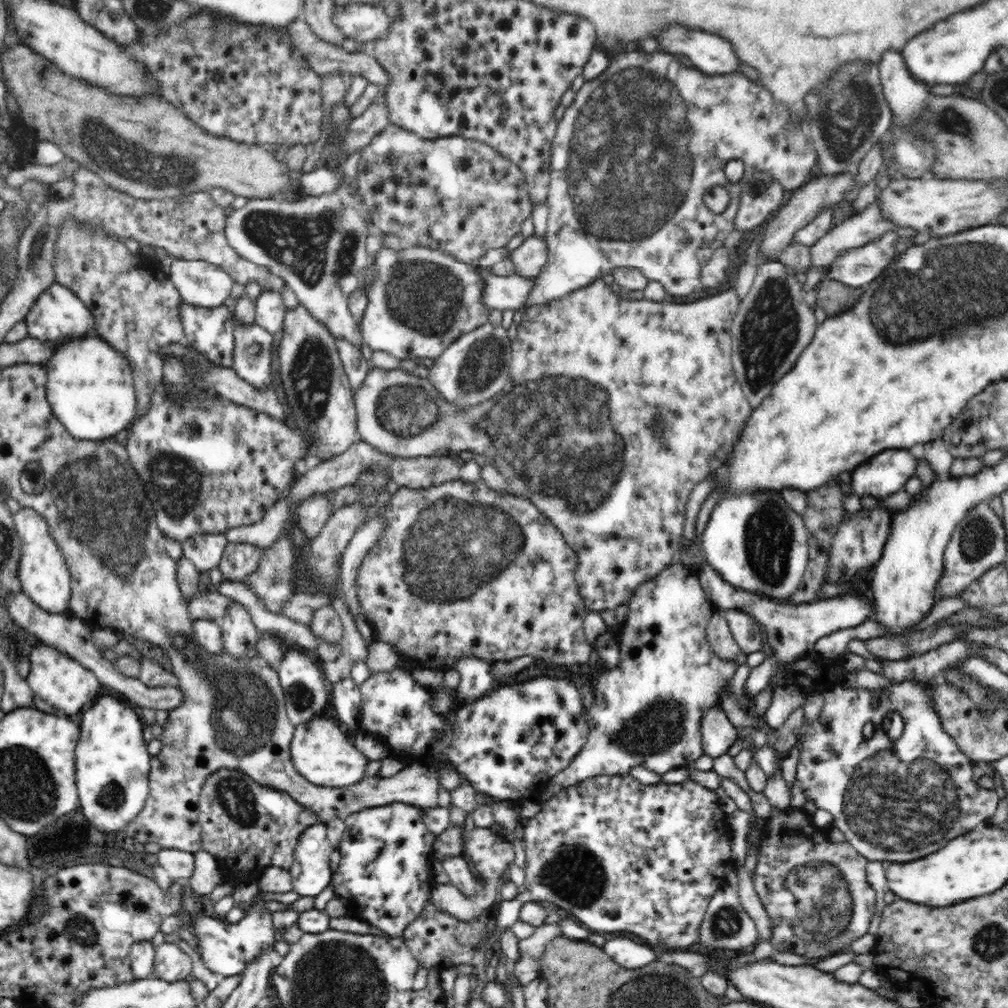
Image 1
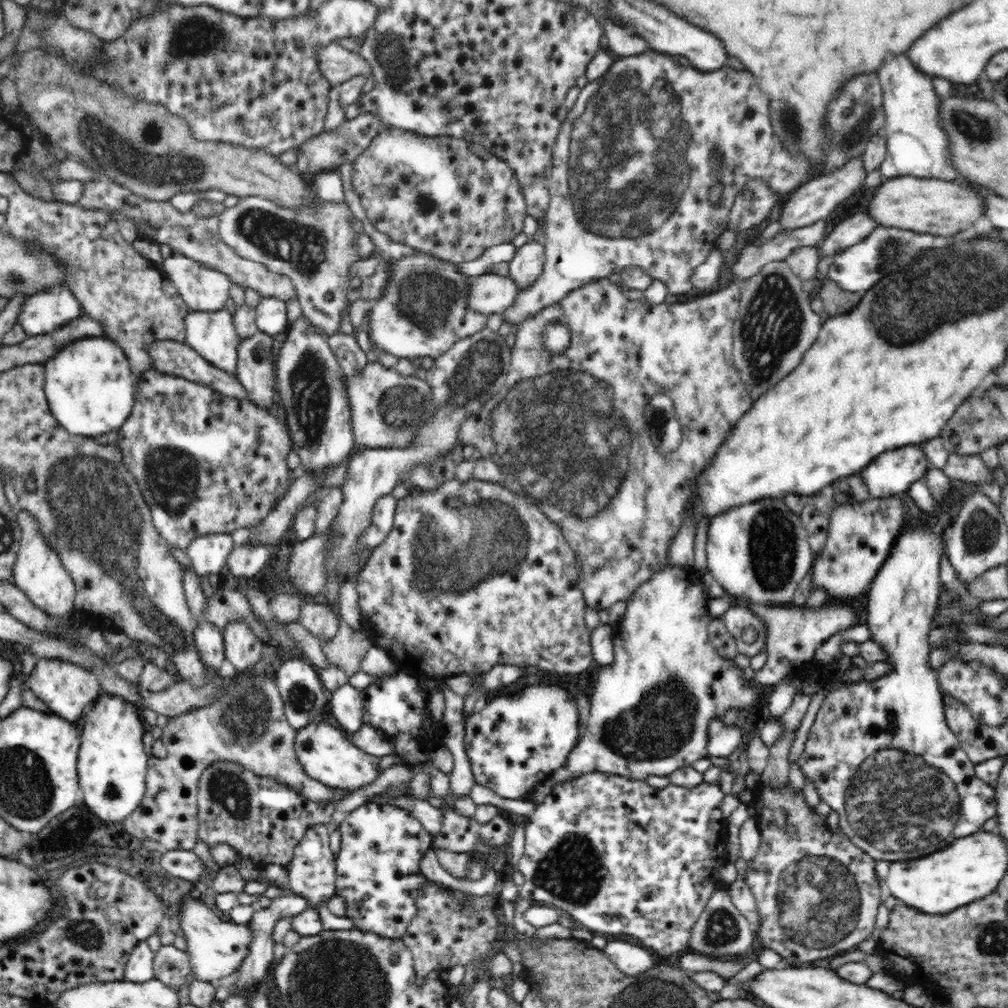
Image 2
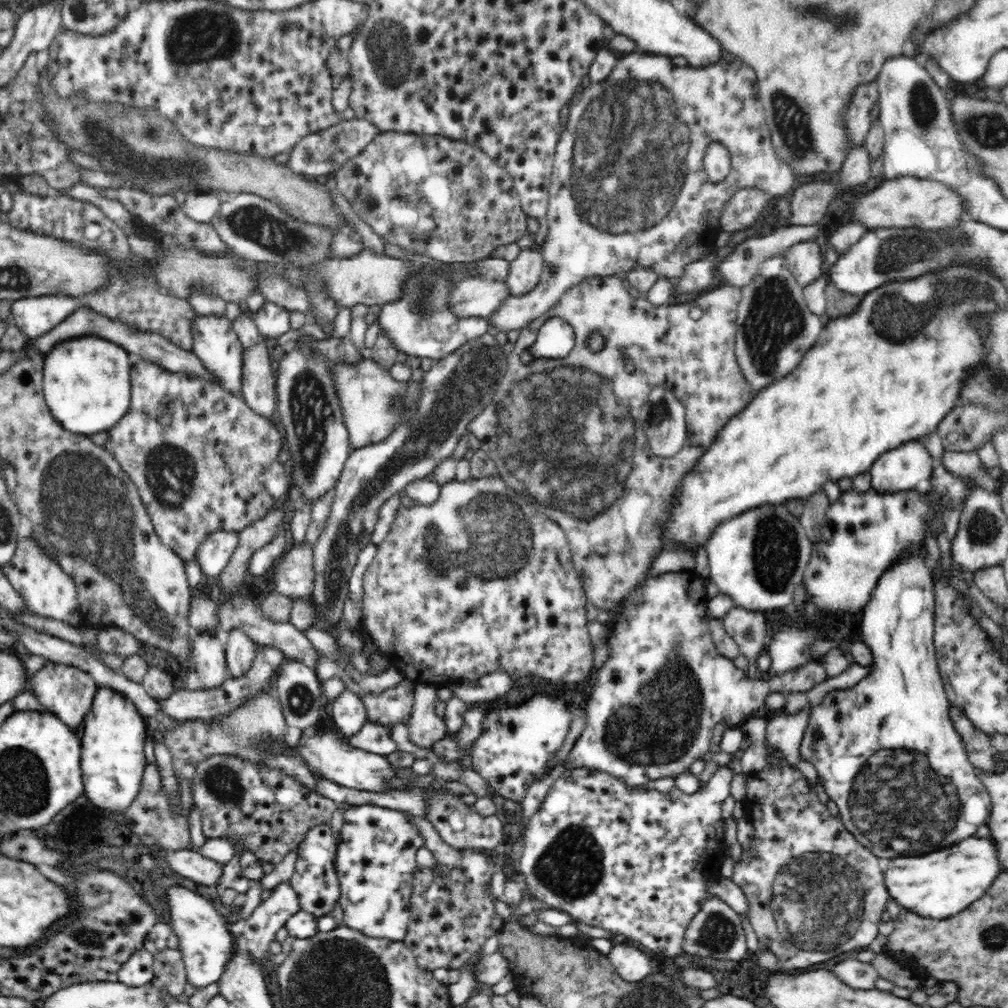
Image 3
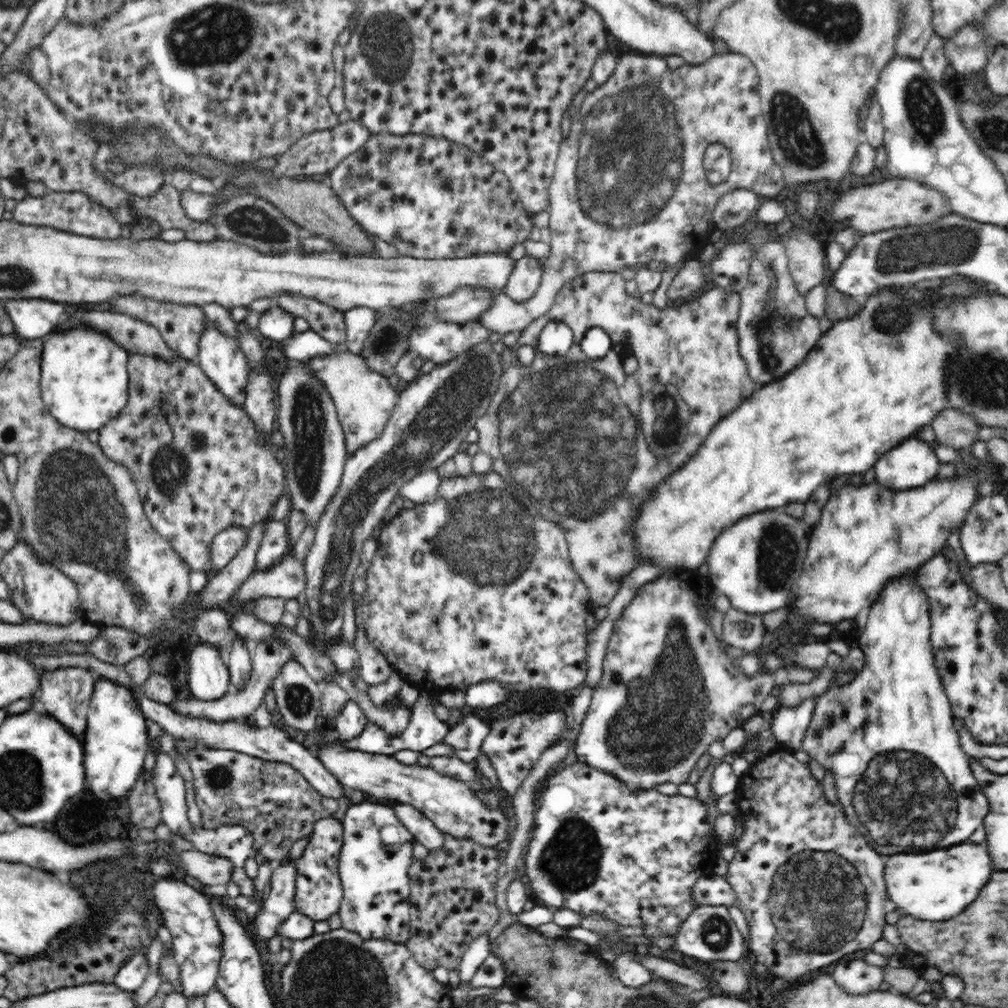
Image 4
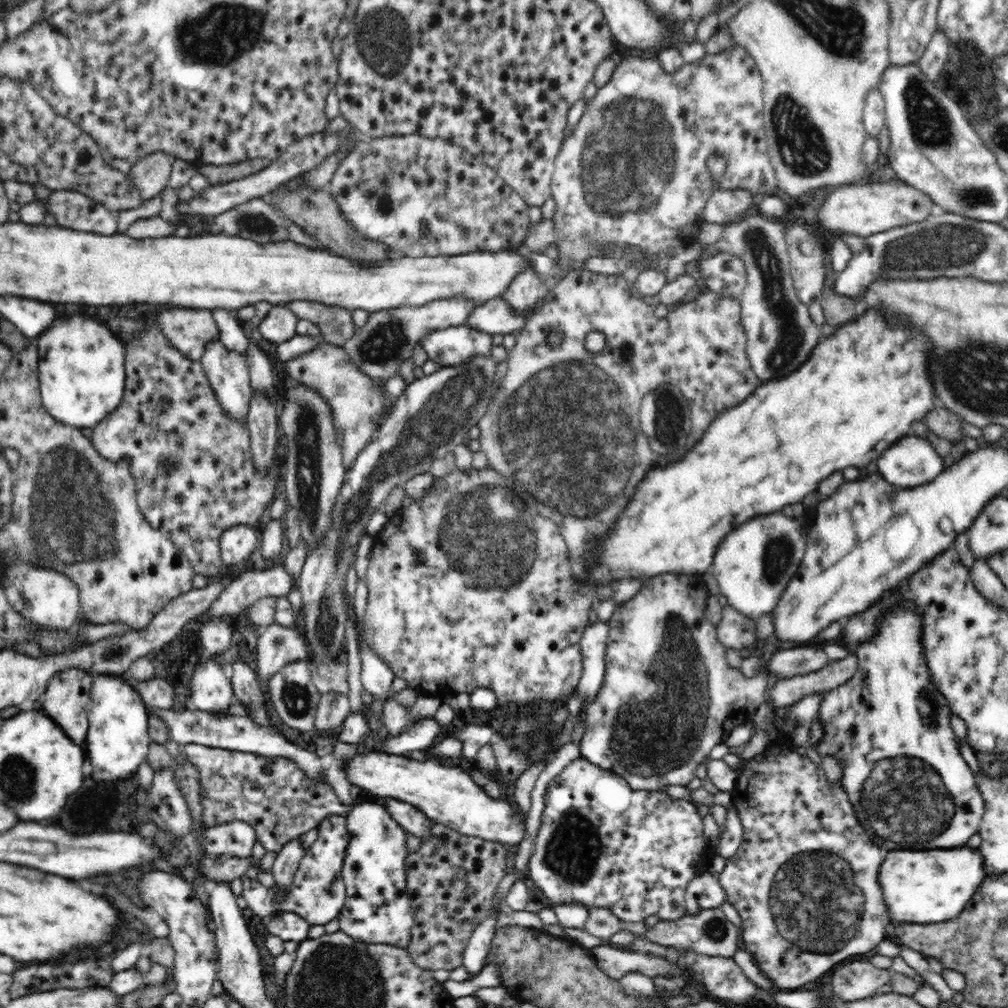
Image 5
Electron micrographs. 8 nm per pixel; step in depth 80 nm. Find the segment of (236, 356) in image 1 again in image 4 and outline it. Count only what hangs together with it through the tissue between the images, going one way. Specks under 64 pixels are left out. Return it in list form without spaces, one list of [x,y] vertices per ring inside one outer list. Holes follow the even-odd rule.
[[[249,370],[249,381],[246,387],[246,400],[243,409],[254,421],[255,427],[265,437],[272,434],[274,420],[276,420],[276,404],[274,404],[274,390],[269,374],[252,373]]]

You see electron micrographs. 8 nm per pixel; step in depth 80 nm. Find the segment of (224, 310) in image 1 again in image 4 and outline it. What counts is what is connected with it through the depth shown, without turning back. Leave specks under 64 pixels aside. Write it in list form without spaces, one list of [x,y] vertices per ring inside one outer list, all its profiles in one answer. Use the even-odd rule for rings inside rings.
[[[211,322],[206,326],[205,331],[201,333],[196,362],[199,363],[204,374],[216,385],[216,388],[219,388],[224,396],[227,396],[229,401],[238,406],[245,403],[250,370],[247,365],[247,358],[240,345],[232,340],[231,336],[222,332],[220,328],[212,325]]]

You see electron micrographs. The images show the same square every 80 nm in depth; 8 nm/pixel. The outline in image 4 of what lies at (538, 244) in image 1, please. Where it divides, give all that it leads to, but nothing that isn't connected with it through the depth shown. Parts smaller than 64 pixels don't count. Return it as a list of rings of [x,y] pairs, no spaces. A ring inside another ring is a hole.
[[[528,256],[517,260],[505,285],[505,295],[513,301],[532,298],[540,286],[542,273],[537,258]]]

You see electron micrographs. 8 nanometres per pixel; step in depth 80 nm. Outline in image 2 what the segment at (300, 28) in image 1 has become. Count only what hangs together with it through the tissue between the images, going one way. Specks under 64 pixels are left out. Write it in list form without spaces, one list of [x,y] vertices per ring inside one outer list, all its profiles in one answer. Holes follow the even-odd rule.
[[[338,42],[328,44],[320,50],[318,67],[332,85],[347,82],[357,75],[368,78],[371,74],[370,66],[359,54],[345,50]]]

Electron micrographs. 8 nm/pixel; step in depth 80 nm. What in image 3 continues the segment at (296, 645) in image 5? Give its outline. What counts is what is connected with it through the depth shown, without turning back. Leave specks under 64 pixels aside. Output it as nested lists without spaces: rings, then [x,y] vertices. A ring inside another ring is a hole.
[[[260,645],[250,670],[241,677],[230,677],[223,682],[219,689],[211,691],[191,691],[190,689],[177,689],[167,699],[159,701],[161,709],[175,720],[188,719],[219,719],[220,716],[229,715],[232,711],[243,707],[249,703],[250,699],[257,697],[267,687],[270,678],[276,674],[276,671],[282,666],[286,660],[286,655],[274,647]]]

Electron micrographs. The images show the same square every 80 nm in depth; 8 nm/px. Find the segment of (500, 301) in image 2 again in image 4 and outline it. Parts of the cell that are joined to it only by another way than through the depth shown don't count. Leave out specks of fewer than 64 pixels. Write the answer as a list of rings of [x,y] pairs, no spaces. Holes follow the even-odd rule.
[[[462,287],[456,289],[450,296],[435,300],[439,321],[466,323],[478,319],[490,306],[492,293],[486,289]]]

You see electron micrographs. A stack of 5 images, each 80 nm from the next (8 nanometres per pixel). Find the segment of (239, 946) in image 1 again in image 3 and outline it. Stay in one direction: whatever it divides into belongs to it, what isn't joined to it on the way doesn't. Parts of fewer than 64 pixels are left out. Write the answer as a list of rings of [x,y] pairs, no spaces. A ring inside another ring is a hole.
[[[174,884],[165,890],[164,901],[169,908],[170,926],[178,939],[178,950],[186,969],[186,981],[193,988],[201,989],[216,983],[231,960],[235,948],[235,936],[230,925],[212,902],[194,889]]]

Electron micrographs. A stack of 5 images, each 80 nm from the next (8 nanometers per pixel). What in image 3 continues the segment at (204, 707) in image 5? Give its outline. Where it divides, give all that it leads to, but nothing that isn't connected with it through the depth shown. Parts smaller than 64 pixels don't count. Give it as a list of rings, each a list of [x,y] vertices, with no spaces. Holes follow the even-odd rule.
[[[204,633],[193,634],[191,641],[191,661],[197,675],[198,691],[219,689],[228,679],[227,658],[218,637]]]

